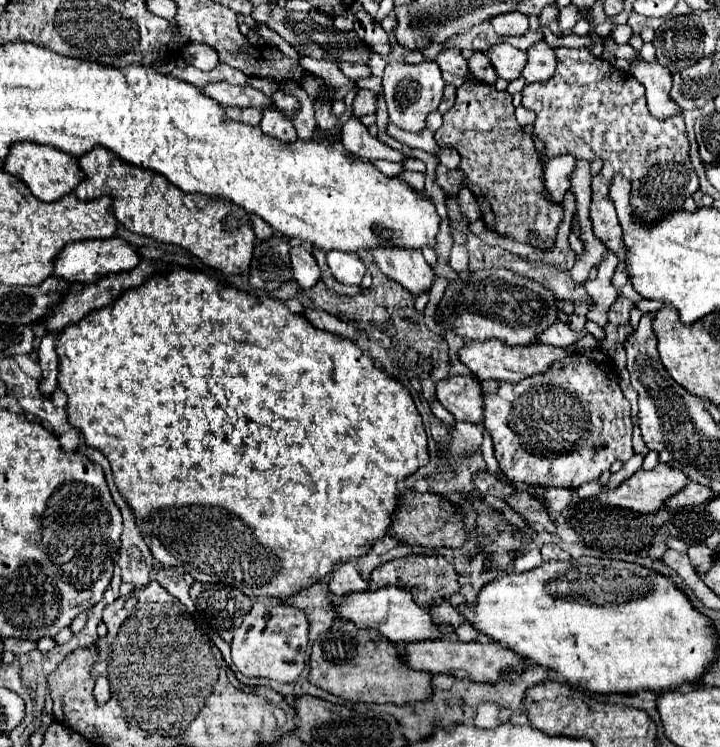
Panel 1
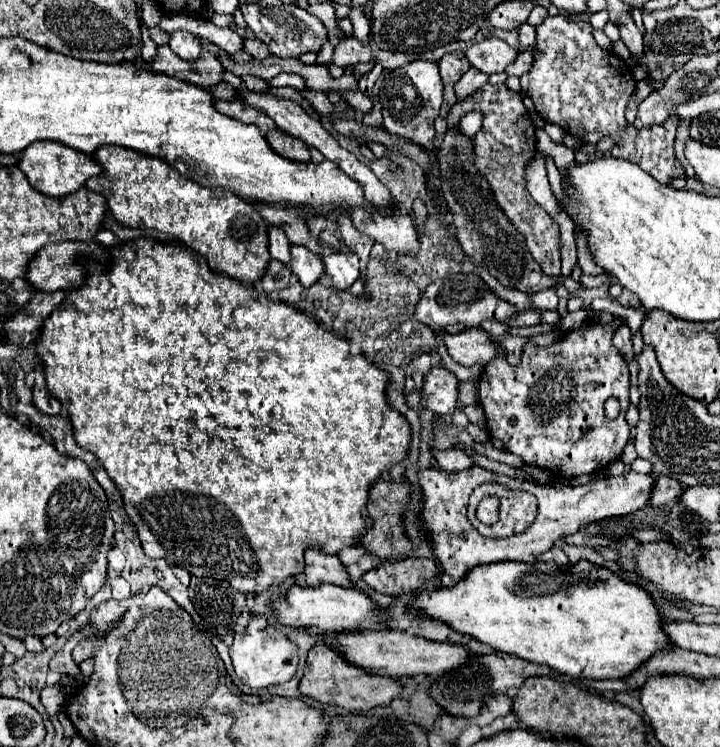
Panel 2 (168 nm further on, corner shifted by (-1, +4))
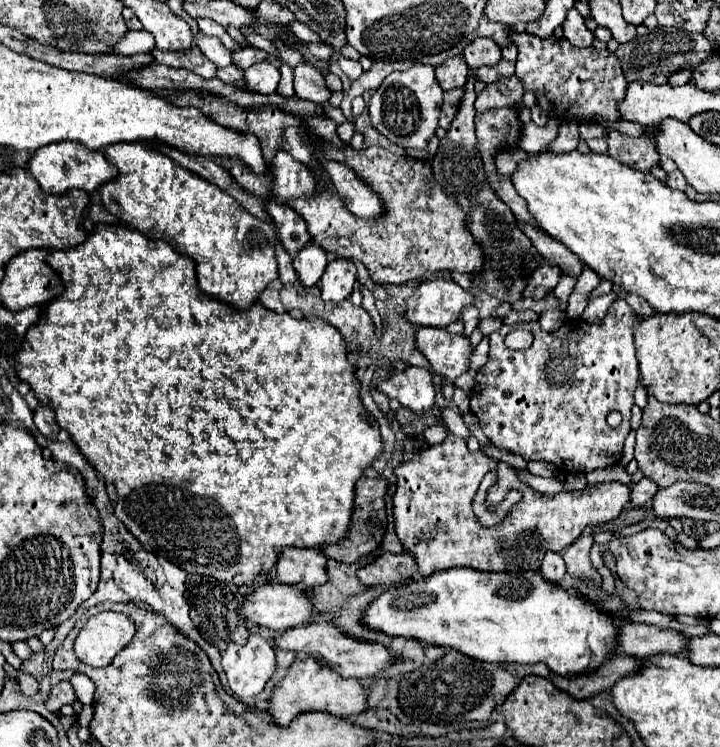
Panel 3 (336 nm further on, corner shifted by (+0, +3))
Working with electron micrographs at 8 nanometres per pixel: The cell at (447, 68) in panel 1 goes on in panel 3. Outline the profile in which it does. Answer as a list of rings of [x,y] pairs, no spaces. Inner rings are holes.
[[[460,54],[436,66],[436,80],[442,86],[442,90],[462,88],[466,78],[468,78],[468,64],[464,62],[464,56]]]

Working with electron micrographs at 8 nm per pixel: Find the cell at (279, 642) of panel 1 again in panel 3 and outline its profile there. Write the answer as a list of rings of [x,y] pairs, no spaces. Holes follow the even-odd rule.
[[[250,634],[244,646],[230,644],[222,652],[222,666],[232,692],[238,698],[250,698],[260,694],[276,674],[276,654],[266,638]]]

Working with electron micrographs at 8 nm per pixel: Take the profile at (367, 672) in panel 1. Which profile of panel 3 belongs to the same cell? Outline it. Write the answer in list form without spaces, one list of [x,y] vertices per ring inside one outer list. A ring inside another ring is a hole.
[[[306,656],[304,660],[302,658],[296,658],[294,664],[290,666],[286,678],[282,682],[278,682],[278,686],[274,688],[274,694],[272,694],[272,704],[268,708],[270,714],[274,714],[274,722],[276,724],[288,724],[296,714],[300,712],[310,712],[310,710],[318,710],[318,712],[330,712],[334,716],[342,716],[342,718],[348,718],[348,716],[358,716],[360,712],[368,710],[368,692],[370,688],[366,688],[360,680],[356,678],[342,678],[338,672],[334,672],[330,666],[326,664],[320,664],[316,658],[312,656]]]

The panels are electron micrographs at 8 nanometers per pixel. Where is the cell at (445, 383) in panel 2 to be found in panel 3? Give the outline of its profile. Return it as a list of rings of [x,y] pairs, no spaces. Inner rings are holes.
[[[410,366],[404,372],[394,372],[386,380],[378,384],[378,390],[382,390],[388,398],[400,400],[402,406],[424,414],[434,408],[434,382],[432,374],[424,368]]]

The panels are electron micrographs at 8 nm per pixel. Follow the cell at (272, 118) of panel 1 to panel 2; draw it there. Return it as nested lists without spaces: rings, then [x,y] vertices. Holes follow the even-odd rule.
[[[279,129],[269,131],[267,143],[277,155],[281,155],[289,161],[297,161],[297,163],[309,163],[311,161],[311,153],[309,153],[307,145],[295,137],[289,137],[287,133],[281,133]]]

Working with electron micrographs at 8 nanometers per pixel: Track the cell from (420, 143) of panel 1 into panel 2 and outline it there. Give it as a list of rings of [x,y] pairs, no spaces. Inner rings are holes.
[[[351,89],[351,91],[337,91],[341,95],[341,99],[345,99],[351,107],[355,107],[355,111],[361,113],[369,113],[373,103],[369,101],[369,97],[365,93],[361,93],[359,89]]]

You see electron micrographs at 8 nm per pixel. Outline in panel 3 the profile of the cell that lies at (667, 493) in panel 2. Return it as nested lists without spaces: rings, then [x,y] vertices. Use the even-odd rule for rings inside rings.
[[[642,478],[638,484],[632,484],[632,504],[634,506],[646,506],[654,498],[656,490],[658,490],[656,482]]]

